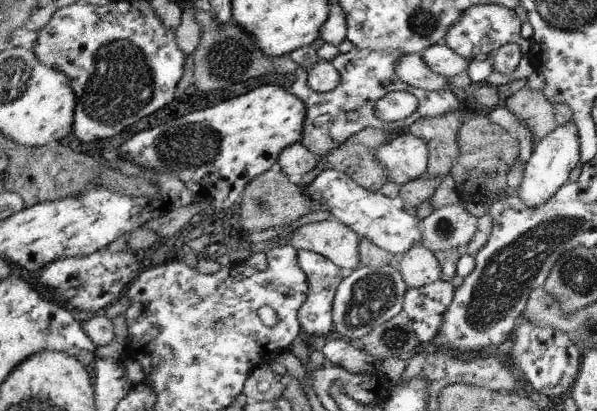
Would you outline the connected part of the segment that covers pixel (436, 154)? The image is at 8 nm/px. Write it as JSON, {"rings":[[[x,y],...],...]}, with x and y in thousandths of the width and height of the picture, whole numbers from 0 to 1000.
{"rings":[[[777,270],[740,277],[730,287],[707,287],[683,314],[683,321],[712,338],[719,353],[717,409],[712,421],[720,433],[745,433],[754,426],[760,389],[769,389],[765,324],[771,321],[771,292]]]}

